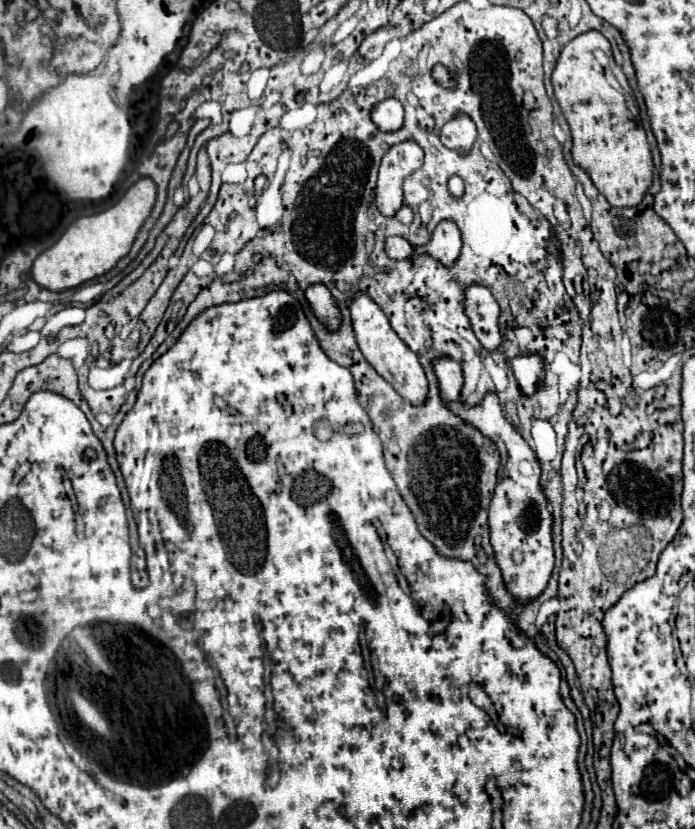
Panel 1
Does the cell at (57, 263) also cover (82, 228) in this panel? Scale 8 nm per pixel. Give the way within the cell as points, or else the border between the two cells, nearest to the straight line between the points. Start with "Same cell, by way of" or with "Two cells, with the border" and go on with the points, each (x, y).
Same cell, by way of (71, 247)

